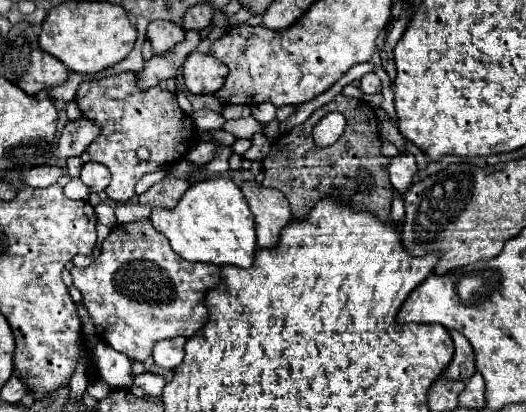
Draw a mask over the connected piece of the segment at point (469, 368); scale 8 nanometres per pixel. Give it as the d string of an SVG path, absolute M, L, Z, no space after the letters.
M450 331L450 335L452 335L452 341L454 341L454 357L448 363L448 367L442 371L442 377L444 379L468 381L476 373L472 345L458 331Z

